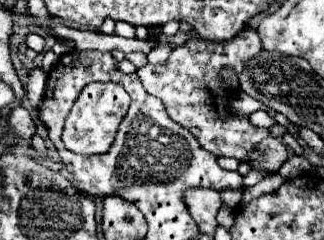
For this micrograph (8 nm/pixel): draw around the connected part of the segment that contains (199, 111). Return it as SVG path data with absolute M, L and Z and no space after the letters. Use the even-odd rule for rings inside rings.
M243 30L237 38L229 42L209 42L203 38L191 38L187 44L175 48L165 66L147 64L137 70L143 88L159 98L167 114L173 122L187 128L199 142L199 146L211 154L215 154L215 146L221 146L221 156L233 158L233 154L247 154L253 150L261 138L269 136L267 130L259 130L249 124L249 118L239 118L227 108L229 90L221 88L219 70L223 66L233 68L237 74L243 70L249 58L253 58L261 50L261 42L257 32Z

